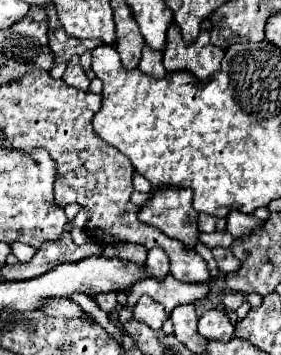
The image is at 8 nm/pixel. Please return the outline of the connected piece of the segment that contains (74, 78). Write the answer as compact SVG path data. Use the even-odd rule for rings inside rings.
M75 56L75 58L71 58L67 62L67 70L63 74L63 82L69 84L69 86L73 86L73 88L79 88L79 90L89 90L91 82L85 76L85 70L79 64L79 56Z

